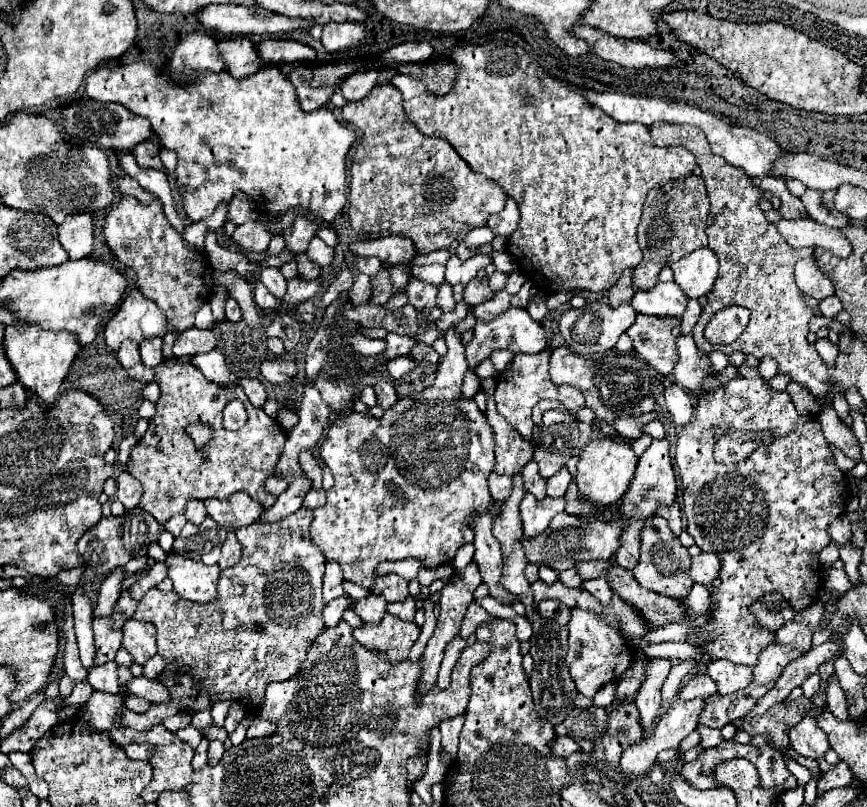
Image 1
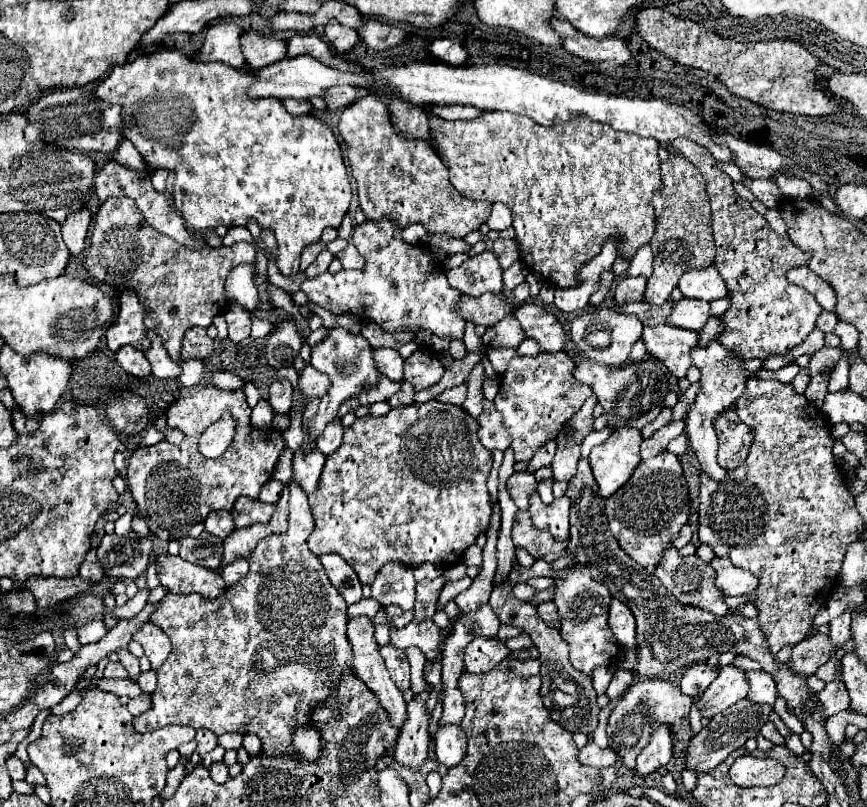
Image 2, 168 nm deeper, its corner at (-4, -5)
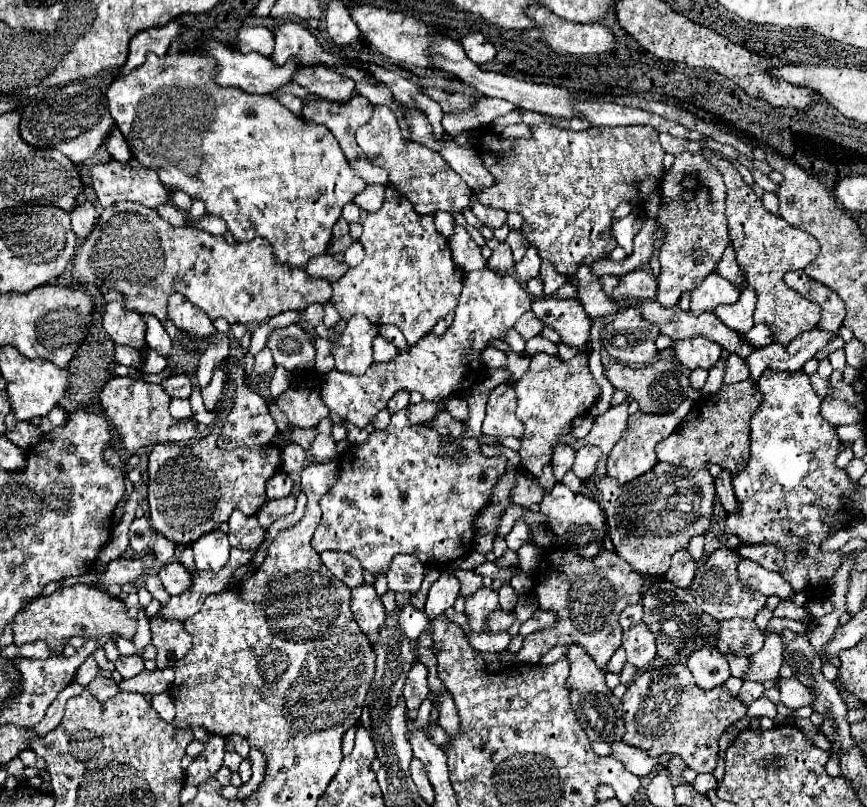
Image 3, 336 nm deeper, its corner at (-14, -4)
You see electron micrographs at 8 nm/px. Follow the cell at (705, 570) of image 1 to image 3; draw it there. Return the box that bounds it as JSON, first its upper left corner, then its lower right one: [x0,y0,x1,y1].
[738,558,794,598]

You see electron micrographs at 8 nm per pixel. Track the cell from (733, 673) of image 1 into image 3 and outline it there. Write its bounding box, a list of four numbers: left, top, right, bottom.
[776,678,814,708]

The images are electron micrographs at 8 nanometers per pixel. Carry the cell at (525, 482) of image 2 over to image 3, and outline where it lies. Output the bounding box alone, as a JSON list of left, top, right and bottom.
[538,466,556,492]

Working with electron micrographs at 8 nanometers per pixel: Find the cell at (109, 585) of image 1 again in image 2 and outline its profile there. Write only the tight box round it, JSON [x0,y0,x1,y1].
[78,621,106,645]

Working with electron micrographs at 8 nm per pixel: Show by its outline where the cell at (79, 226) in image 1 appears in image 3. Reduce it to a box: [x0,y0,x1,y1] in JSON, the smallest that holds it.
[70,202,96,238]

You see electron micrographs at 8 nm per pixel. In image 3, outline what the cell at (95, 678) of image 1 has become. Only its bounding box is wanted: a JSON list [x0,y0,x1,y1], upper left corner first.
[114,656,144,678]

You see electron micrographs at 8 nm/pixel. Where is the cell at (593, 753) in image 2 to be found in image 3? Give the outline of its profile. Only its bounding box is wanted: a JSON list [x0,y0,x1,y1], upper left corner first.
[612,742,658,776]

